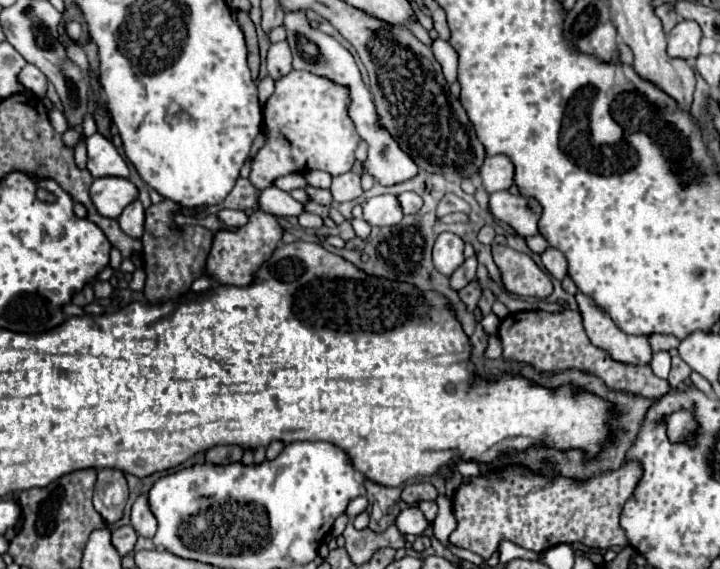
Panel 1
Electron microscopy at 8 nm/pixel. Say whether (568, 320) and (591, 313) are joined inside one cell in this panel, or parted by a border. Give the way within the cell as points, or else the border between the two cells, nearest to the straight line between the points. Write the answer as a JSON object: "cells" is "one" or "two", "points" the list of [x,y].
{"cells":"two","points":[[575,308],[579,310],[582,316],[583,326],[588,339],[596,347],[604,349],[612,359],[632,365],[650,364]]}

